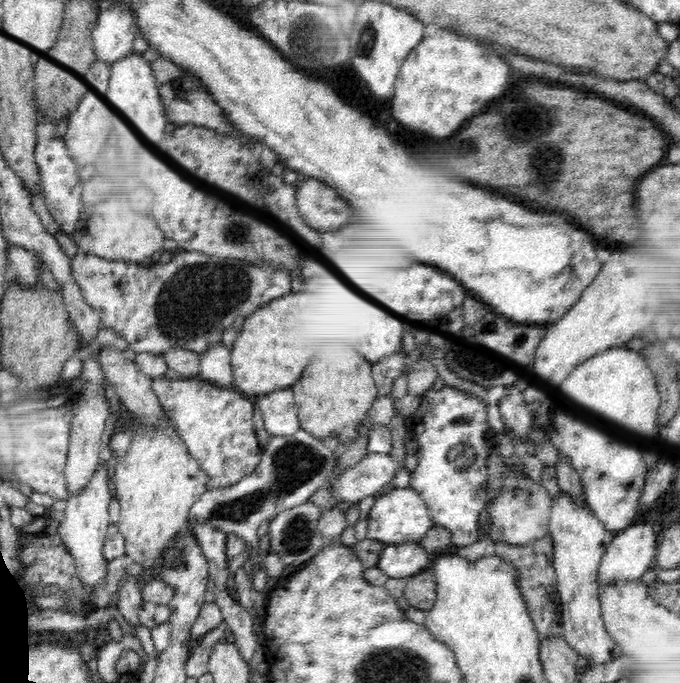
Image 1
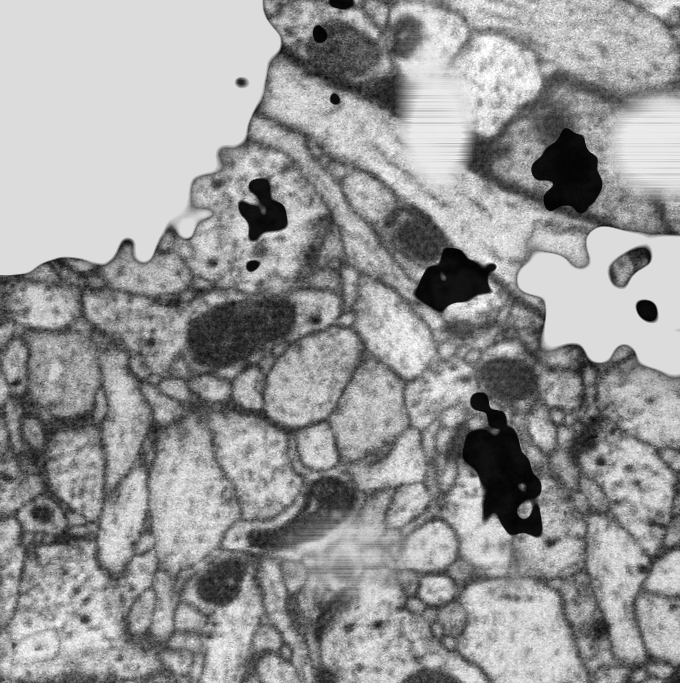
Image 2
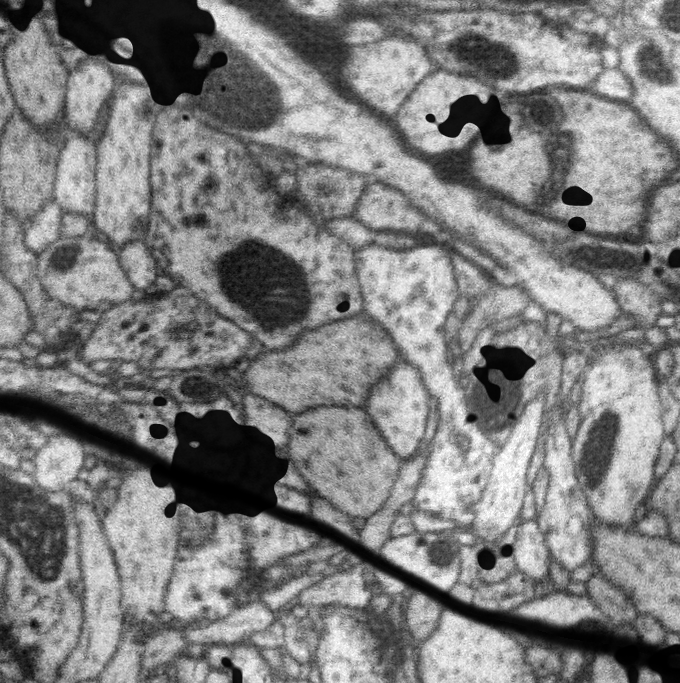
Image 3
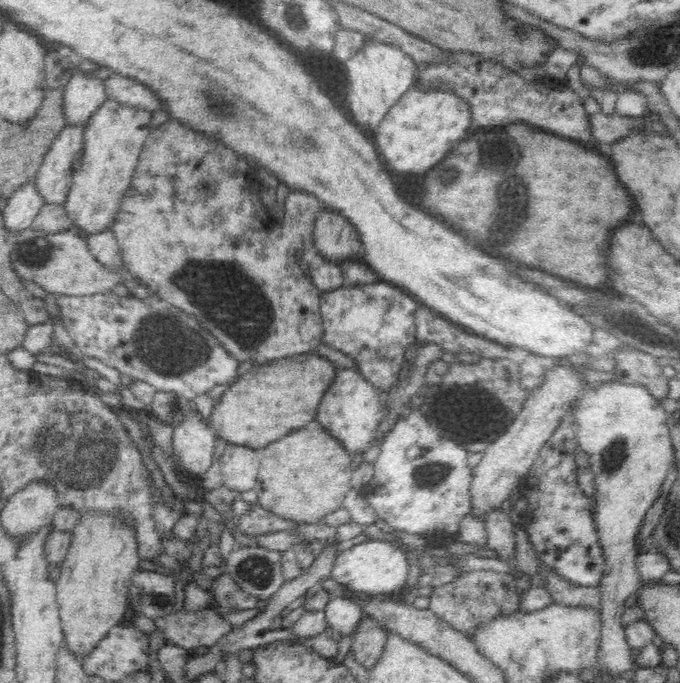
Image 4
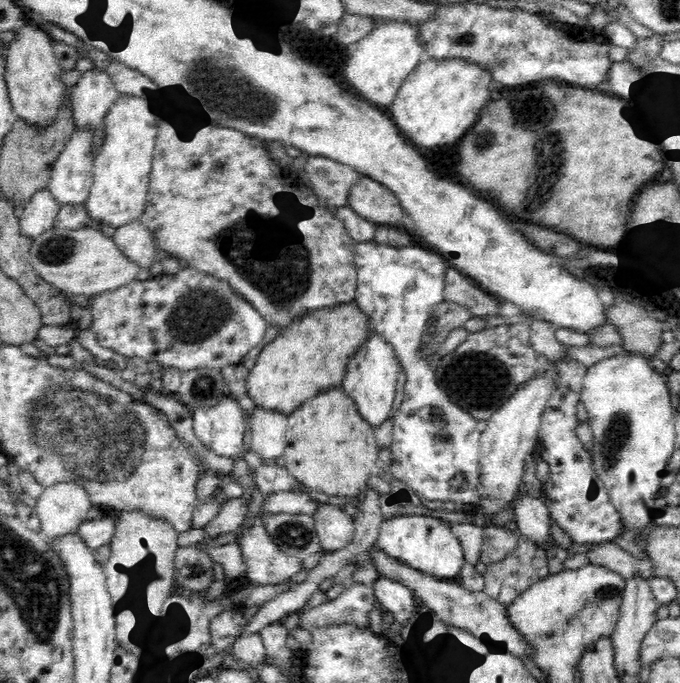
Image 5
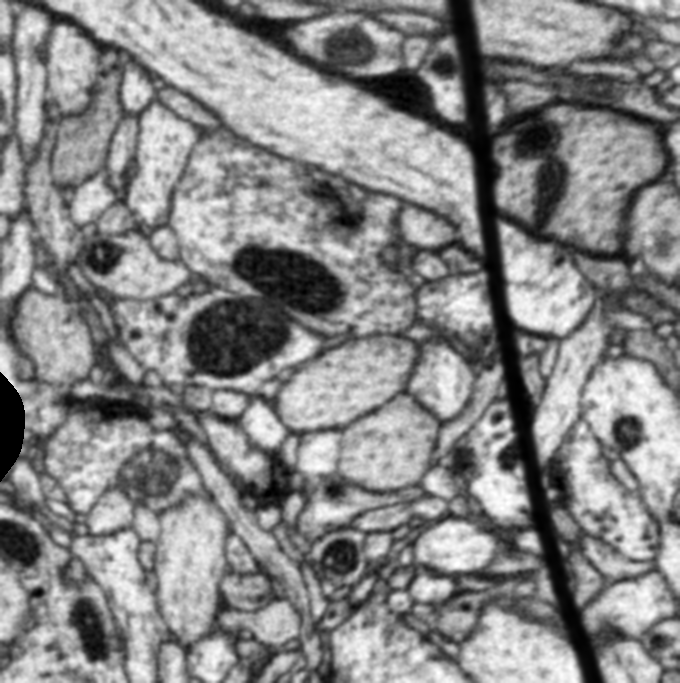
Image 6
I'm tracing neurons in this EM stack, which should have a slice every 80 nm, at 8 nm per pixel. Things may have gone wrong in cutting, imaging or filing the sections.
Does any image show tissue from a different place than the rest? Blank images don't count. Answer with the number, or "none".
none

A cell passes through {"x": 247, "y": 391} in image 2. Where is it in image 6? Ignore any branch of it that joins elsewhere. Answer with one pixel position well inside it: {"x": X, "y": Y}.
{"x": 265, "y": 429}

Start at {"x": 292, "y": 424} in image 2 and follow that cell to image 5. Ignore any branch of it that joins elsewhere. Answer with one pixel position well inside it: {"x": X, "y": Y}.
{"x": 318, "y": 350}

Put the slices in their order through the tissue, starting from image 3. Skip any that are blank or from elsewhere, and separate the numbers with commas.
3, 5, 4, 6, 1, 2

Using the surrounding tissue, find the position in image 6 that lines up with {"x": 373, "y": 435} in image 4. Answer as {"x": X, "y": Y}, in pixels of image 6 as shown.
{"x": 465, "y": 414}

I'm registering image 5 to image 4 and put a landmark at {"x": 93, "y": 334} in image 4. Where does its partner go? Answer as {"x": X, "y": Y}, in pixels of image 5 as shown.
{"x": 116, "y": 326}

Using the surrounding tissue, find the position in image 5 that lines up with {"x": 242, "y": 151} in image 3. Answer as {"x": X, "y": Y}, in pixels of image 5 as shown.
{"x": 250, "y": 143}

